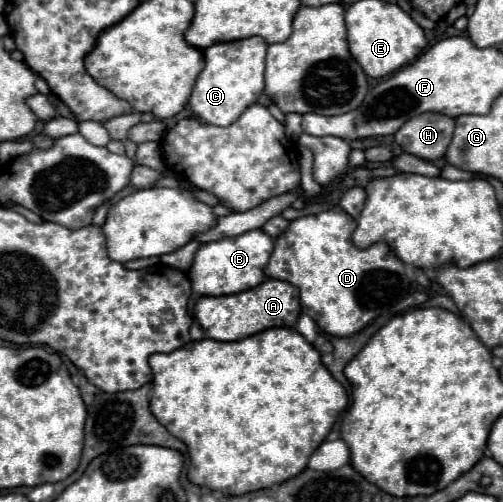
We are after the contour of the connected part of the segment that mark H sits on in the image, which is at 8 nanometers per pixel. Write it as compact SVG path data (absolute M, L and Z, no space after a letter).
M421 113L409 119L397 133L395 141L405 153L435 161L445 155L455 129L455 119L441 113Z

